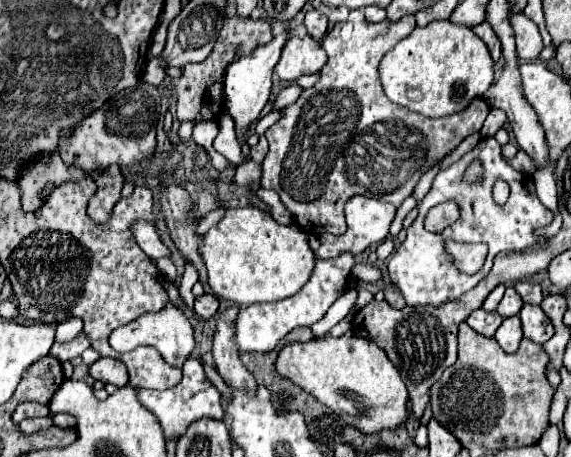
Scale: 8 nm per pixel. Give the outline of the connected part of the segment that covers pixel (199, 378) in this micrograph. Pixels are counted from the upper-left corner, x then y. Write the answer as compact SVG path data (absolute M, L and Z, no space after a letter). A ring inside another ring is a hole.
M192 357L184 363L184 377L176 387L170 387L170 389L164 389L164 391L138 389L136 395L138 395L138 401L150 413L154 413L158 417L166 441L170 441L174 437L176 439L182 437L182 433L192 425L192 421L198 421L202 417L216 417L218 421L224 419L224 409L220 405L218 389L208 381L208 377L204 373L204 367L202 367L202 361L192 359Z

